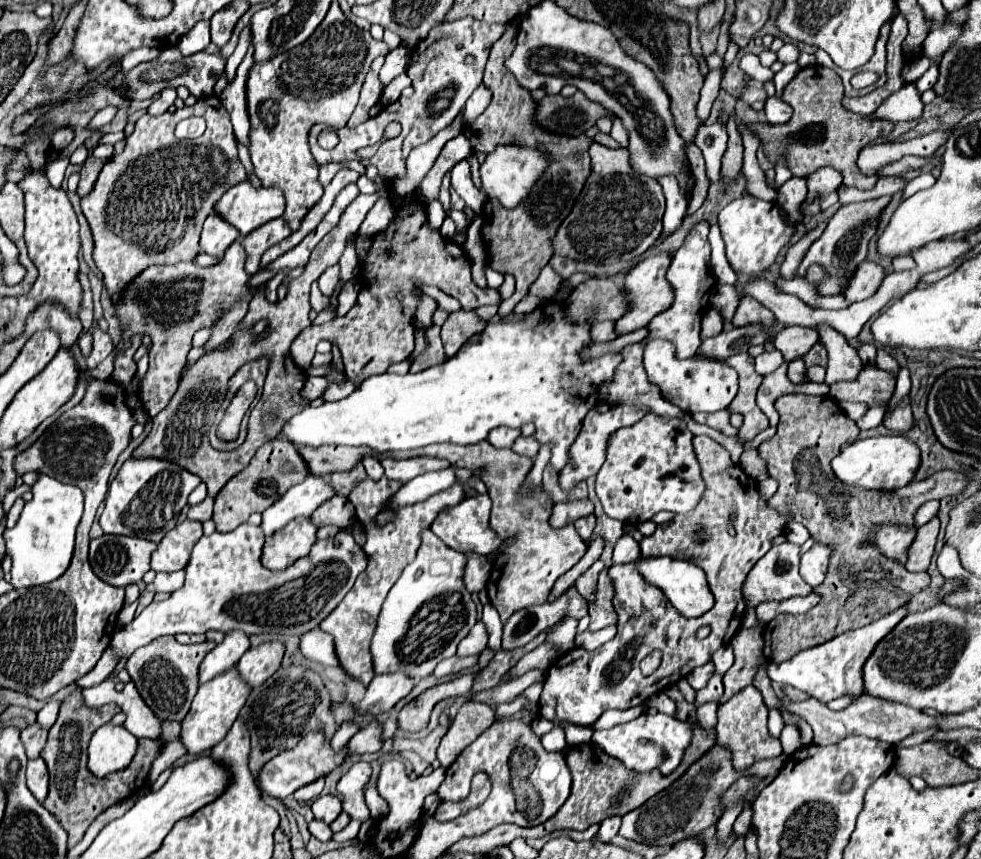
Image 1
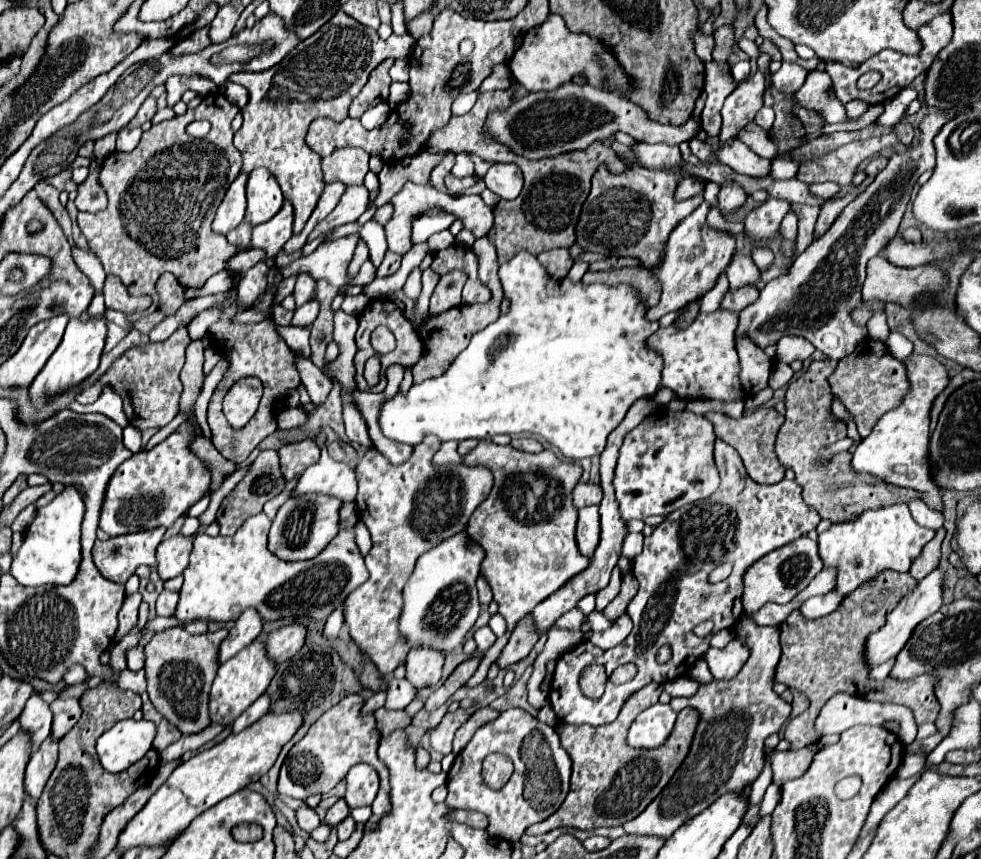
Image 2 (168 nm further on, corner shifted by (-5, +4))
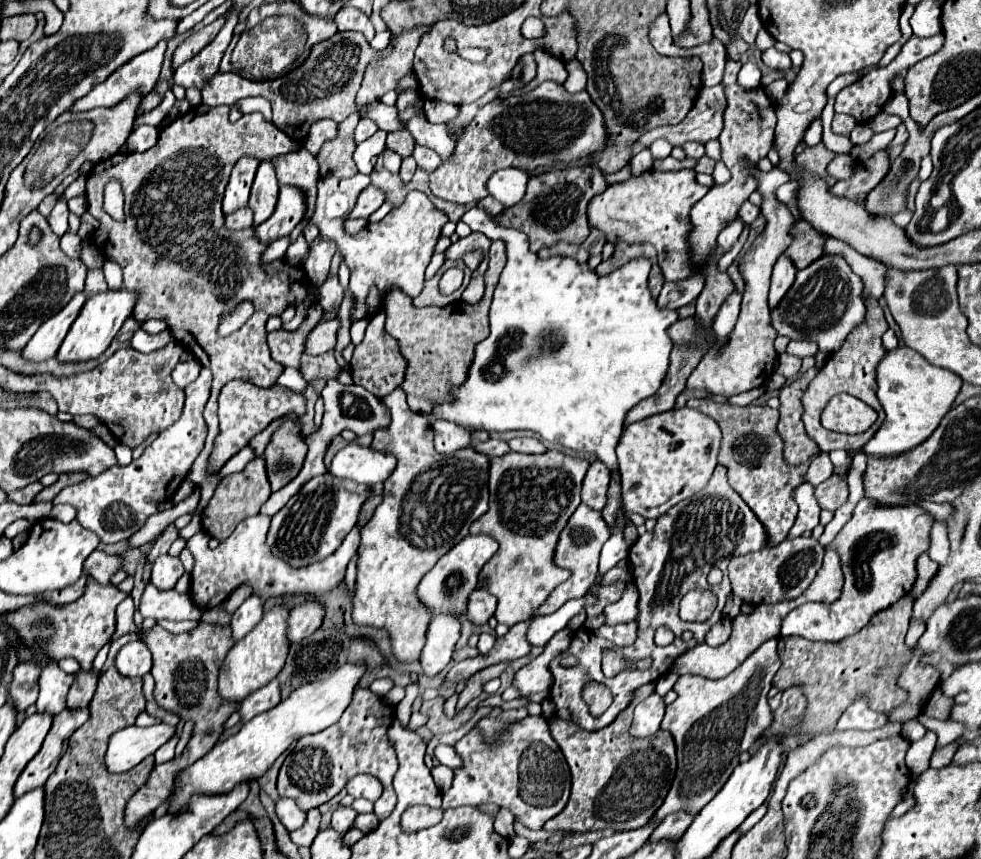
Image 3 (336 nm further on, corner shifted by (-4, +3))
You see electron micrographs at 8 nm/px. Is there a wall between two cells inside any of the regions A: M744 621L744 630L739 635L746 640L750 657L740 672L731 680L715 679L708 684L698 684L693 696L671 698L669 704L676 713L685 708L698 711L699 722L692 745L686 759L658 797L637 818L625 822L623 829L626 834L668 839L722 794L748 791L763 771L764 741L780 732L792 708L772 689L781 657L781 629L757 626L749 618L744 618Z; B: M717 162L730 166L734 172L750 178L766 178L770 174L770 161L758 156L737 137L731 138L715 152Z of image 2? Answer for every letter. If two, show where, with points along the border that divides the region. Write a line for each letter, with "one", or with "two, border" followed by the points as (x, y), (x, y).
A: one
B: one

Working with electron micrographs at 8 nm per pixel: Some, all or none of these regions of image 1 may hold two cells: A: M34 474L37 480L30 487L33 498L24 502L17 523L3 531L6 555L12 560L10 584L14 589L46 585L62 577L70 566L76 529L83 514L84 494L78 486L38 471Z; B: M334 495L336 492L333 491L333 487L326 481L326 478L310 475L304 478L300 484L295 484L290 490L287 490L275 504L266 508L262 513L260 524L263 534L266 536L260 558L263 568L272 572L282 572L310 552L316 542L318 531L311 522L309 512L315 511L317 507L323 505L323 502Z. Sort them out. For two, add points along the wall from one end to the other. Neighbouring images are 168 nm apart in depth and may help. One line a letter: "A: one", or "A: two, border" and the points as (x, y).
A: one
B: two, border (308, 516), (295, 517), (282, 528), (266, 537)

